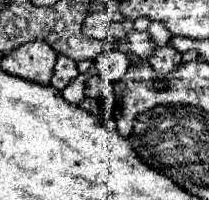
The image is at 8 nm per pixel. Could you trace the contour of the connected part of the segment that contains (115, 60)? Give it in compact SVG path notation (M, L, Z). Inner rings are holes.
M110 50L110 52L102 52L96 60L93 61L95 68L98 71L98 76L108 84L118 82L128 68L128 58L118 52L118 50Z

